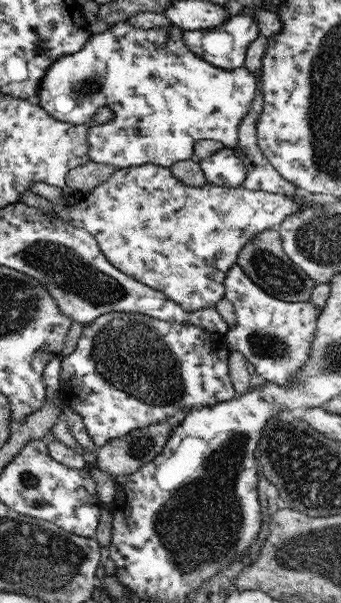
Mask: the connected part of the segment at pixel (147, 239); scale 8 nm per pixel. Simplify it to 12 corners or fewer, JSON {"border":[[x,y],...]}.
{"border":[[118,168],[61,202],[114,266],[188,312],[296,197]]}

